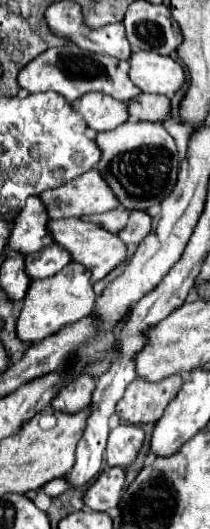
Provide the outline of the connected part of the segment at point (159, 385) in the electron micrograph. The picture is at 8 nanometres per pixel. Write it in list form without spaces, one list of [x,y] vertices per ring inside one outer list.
[[[171,375],[155,383],[135,379],[117,403],[117,415],[133,425],[157,423],[181,385],[181,375]]]

